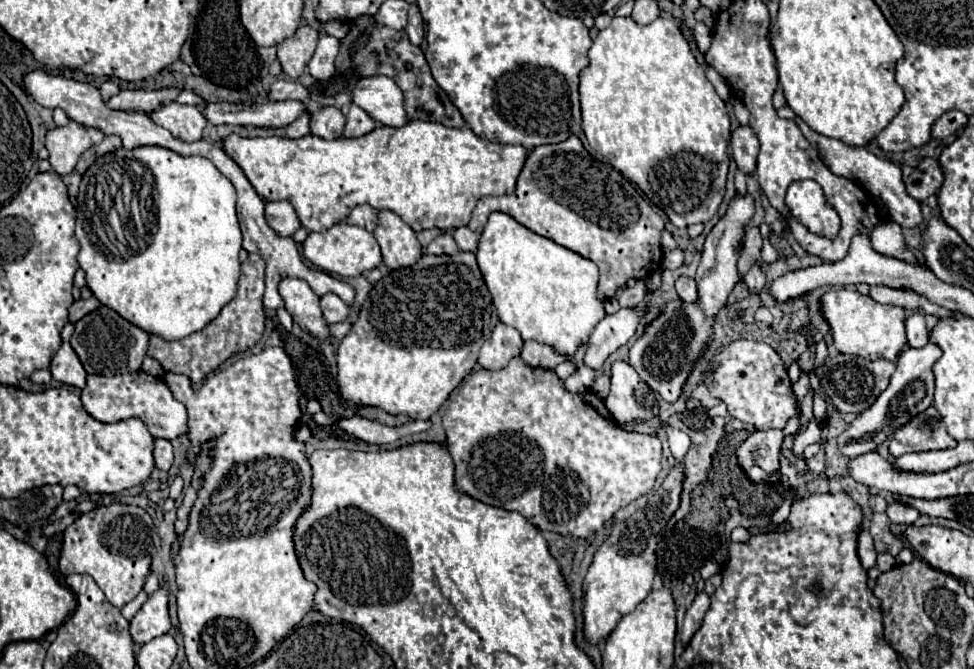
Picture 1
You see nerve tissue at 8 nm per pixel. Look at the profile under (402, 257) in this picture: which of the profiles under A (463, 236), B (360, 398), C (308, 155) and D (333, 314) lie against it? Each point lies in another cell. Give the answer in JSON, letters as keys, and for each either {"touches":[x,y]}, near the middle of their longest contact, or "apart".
{"A":"apart","B":{"touches":[405,266]},"C":{"touches":[400,218]},"D":"apart"}

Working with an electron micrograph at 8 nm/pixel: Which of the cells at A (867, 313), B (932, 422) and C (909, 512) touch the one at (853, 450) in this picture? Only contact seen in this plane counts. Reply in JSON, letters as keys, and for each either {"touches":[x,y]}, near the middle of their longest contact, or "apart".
{"A":{"touches":[900,353]},"B":{"touches":[908,420]},"C":"apart"}

